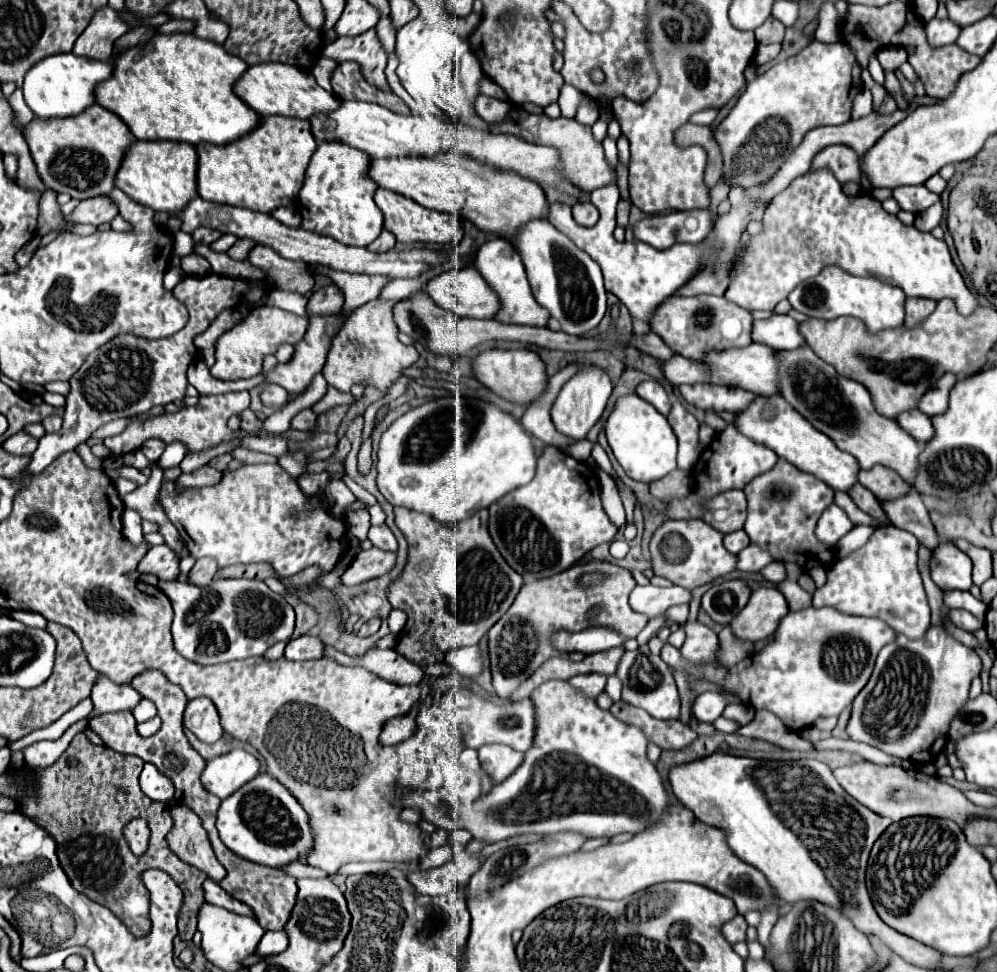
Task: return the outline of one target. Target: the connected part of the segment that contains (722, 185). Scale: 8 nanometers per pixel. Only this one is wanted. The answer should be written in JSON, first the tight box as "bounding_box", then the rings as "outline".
{"bounding_box":[711,180,729,210],"outline":[[[719,180],[719,184],[715,184],[715,188],[711,188],[711,210],[717,210],[719,202],[725,200],[729,194],[729,184],[727,180]]]}

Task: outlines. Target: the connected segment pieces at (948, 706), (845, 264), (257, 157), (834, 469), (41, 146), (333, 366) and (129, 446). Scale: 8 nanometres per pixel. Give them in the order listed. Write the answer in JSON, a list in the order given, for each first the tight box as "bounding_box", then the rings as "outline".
[{"bounding_box":[847,622,981,764],"outline":[[[945,622],[937,626],[931,624],[925,636],[919,640],[909,640],[907,636],[897,634],[895,640],[883,646],[883,650],[879,652],[869,682],[853,700],[853,712],[847,724],[847,734],[851,740],[871,744],[903,760],[913,760],[919,764],[933,762],[945,750],[947,724],[951,722],[951,716],[955,716],[955,708],[959,708],[959,704],[967,700],[971,680],[979,676],[979,672],[981,672],[981,658],[977,656],[977,652],[955,640],[949,634]]]},{"bounding_box":[725,170,977,316],"outline":[[[815,170],[795,178],[789,188],[771,200],[763,216],[763,232],[751,236],[751,242],[743,248],[725,298],[747,310],[773,310],[799,282],[819,274],[827,264],[841,266],[855,276],[881,276],[885,282],[899,286],[907,296],[933,300],[951,298],[965,316],[977,308],[977,298],[965,286],[965,280],[953,264],[943,240],[937,240],[933,234],[919,232],[915,226],[905,226],[897,216],[885,212],[881,202],[873,196],[847,196],[833,172],[827,170]]]},{"bounding_box":[197,116,317,214],"outline":[[[263,116],[257,130],[237,142],[231,142],[231,146],[197,144],[199,194],[209,202],[241,206],[267,214],[281,206],[291,206],[303,188],[305,170],[315,148],[317,142],[307,120]]]},{"bounding_box":[735,396,861,492],"outline":[[[783,396],[757,398],[747,410],[739,414],[735,424],[739,424],[739,432],[743,432],[745,436],[751,436],[751,440],[755,442],[765,444],[777,456],[791,460],[799,470],[821,478],[833,490],[849,492],[857,484],[857,474],[861,466],[855,460],[855,456],[851,456],[845,450],[839,450],[829,436],[813,428],[813,424],[805,420],[795,408],[791,408],[791,404],[787,404]]]},{"bounding_box":[25,104,137,200],"outline":[[[97,104],[71,118],[55,118],[47,122],[35,118],[27,124],[25,136],[45,186],[59,194],[67,192],[71,198],[79,200],[109,194],[115,188],[115,174],[119,172],[125,152],[137,142],[119,116]]]},{"bounding_box":[321,300,419,392],"outline":[[[371,300],[349,314],[339,334],[335,336],[331,350],[327,354],[327,362],[321,370],[329,386],[347,392],[351,388],[347,384],[355,384],[361,382],[363,378],[371,378],[371,386],[387,392],[387,388],[401,376],[401,370],[417,362],[419,358],[417,350],[397,340],[397,328],[391,320],[391,304],[393,300],[391,302]]]},{"bounding_box":[103,392,287,458],"outline":[[[229,392],[229,394],[219,394],[219,396],[201,396],[197,406],[187,406],[175,414],[161,414],[153,420],[147,420],[143,424],[129,424],[125,432],[117,434],[117,436],[109,436],[103,440],[103,444],[107,446],[107,450],[113,456],[121,456],[127,452],[133,452],[137,448],[141,448],[141,444],[149,438],[159,438],[165,444],[171,442],[181,442],[187,446],[189,452],[201,452],[207,448],[215,448],[219,444],[225,442],[237,442],[241,448],[247,450],[255,450],[255,452],[265,452],[265,454],[273,454],[277,458],[287,454],[287,442],[283,438],[255,438],[255,436],[235,436],[235,432],[227,426],[229,417],[233,413],[241,413],[249,408],[249,392]]]}]

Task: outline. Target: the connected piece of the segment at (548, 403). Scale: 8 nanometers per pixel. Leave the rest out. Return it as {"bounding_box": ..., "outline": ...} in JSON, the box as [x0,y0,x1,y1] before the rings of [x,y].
{"bounding_box":[521,362,577,448],"outline":[[[571,362],[567,364],[563,370],[559,370],[553,378],[549,378],[549,384],[543,392],[543,396],[539,400],[535,400],[523,414],[521,422],[523,426],[533,434],[537,436],[539,440],[543,440],[545,444],[549,446],[555,446],[557,448],[564,447],[565,445],[573,444],[573,440],[560,434],[555,430],[555,426],[551,424],[551,418],[549,418],[549,410],[559,394],[559,390],[563,388],[563,384],[573,376],[577,374],[577,364]]]}

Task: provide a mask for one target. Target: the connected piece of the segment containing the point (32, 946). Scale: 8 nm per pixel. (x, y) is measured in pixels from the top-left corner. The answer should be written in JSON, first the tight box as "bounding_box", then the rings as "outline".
{"bounding_box":[21,932,51,956],"outline":[[[21,932],[21,938],[23,938],[21,956],[39,956],[39,954],[45,954],[45,952],[51,950],[51,948],[43,946],[35,936],[31,936],[31,934],[27,934],[27,932]]]}

